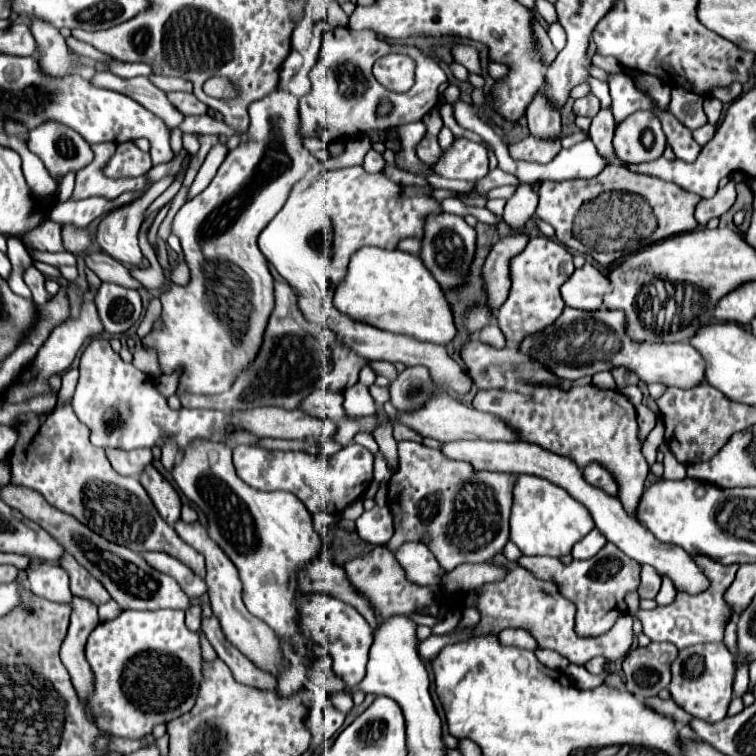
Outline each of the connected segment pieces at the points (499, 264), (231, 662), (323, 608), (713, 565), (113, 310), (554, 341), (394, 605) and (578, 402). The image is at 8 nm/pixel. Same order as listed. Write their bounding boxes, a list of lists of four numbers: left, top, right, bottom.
[[483,230,529,310],[201,616,277,690],[295,594,373,686],[637,554,739,650],[95,282,141,334],[519,308,705,388],[343,546,435,618],[473,384,649,516]]

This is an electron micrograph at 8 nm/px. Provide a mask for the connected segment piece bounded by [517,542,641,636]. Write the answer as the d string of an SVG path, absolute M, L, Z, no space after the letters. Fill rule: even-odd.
M607 542L593 558L573 560L571 564L561 564L551 556L521 556L517 560L521 566L531 570L537 578L555 582L561 594L577 606L577 632L581 636L597 636L607 632L613 622L627 612L623 596L629 590L637 590L641 578L641 566L631 558L625 558L617 546Z

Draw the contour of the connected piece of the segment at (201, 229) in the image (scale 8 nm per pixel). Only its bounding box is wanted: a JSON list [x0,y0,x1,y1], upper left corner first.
[141,88,307,396]

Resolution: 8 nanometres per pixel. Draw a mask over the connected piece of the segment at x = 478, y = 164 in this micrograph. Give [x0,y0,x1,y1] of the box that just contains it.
[429,136,489,182]

